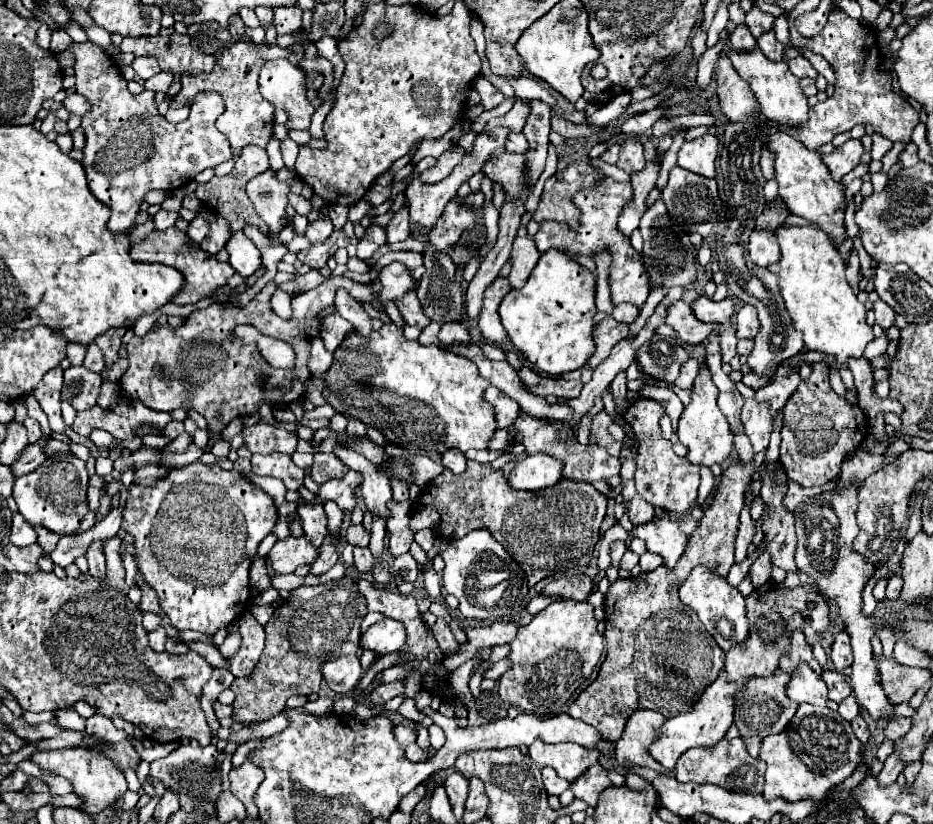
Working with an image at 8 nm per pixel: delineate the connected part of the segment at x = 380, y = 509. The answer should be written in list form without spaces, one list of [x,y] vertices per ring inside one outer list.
[[[338,447],[334,451],[350,469],[356,469],[364,475],[364,481],[360,485],[360,491],[362,491],[362,497],[364,497],[364,503],[366,507],[376,513],[378,517],[382,519],[388,519],[390,517],[390,509],[388,509],[388,503],[392,499],[392,487],[386,479],[384,473],[378,471],[378,467],[374,463],[370,463],[366,457],[354,453],[354,451],[346,451],[342,447]]]

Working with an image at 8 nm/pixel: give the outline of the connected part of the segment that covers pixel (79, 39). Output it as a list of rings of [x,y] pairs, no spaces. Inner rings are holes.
[[[70,23],[70,27],[64,27],[64,31],[72,37],[72,41],[76,41],[76,43],[84,43],[84,41],[88,41],[88,37],[86,37],[86,31],[78,25],[78,23]]]

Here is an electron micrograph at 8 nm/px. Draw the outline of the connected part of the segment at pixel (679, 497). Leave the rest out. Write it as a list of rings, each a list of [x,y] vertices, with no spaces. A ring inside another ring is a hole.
[[[642,399],[628,407],[624,419],[632,425],[638,439],[638,463],[636,463],[636,491],[642,499],[662,509],[674,513],[688,513],[694,507],[696,491],[700,485],[700,467],[688,463],[684,457],[678,457],[672,451],[672,443],[666,441],[660,433],[658,419],[664,413],[662,403],[654,399]]]

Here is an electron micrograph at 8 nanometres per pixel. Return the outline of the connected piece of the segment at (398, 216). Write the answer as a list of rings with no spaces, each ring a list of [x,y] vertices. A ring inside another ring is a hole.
[[[400,209],[394,213],[390,223],[386,225],[388,243],[400,243],[410,237],[410,221],[408,221],[408,209]]]

